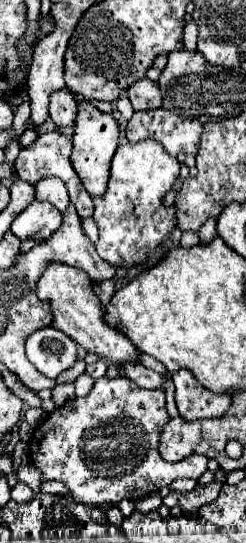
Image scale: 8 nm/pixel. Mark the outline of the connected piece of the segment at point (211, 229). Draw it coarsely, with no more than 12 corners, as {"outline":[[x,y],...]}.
{"outline":[[217,220],[201,226],[201,244],[209,244],[217,236]]}

